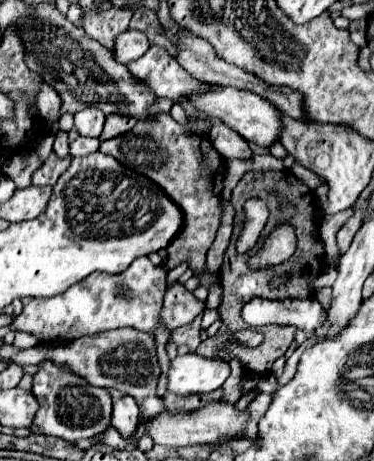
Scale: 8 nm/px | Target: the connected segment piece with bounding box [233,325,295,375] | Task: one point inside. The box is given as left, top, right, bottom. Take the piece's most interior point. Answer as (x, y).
(277, 339)

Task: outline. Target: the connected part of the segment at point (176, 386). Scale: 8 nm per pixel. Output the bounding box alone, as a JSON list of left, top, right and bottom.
[167,353,229,397]

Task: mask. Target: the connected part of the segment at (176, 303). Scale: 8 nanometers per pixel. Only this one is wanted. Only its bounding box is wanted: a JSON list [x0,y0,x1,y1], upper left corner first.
[161,283,205,331]

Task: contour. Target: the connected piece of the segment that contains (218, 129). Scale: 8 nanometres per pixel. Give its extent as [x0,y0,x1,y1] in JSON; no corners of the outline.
[209,123,253,159]

